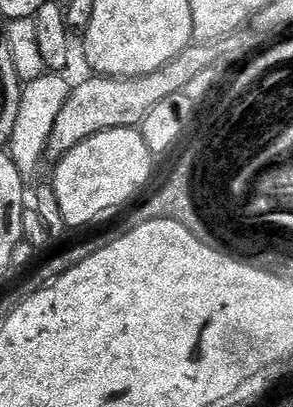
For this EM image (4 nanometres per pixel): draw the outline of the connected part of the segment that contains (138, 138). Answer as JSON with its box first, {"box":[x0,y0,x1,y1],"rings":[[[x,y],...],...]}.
{"box":[52,128,155,227],"rings":[[[116,128],[94,134],[88,140],[76,144],[72,152],[57,159],[52,185],[60,204],[60,216],[67,227],[86,226],[101,214],[114,210],[134,198],[146,186],[154,170],[155,155],[144,144],[141,129]]]}

